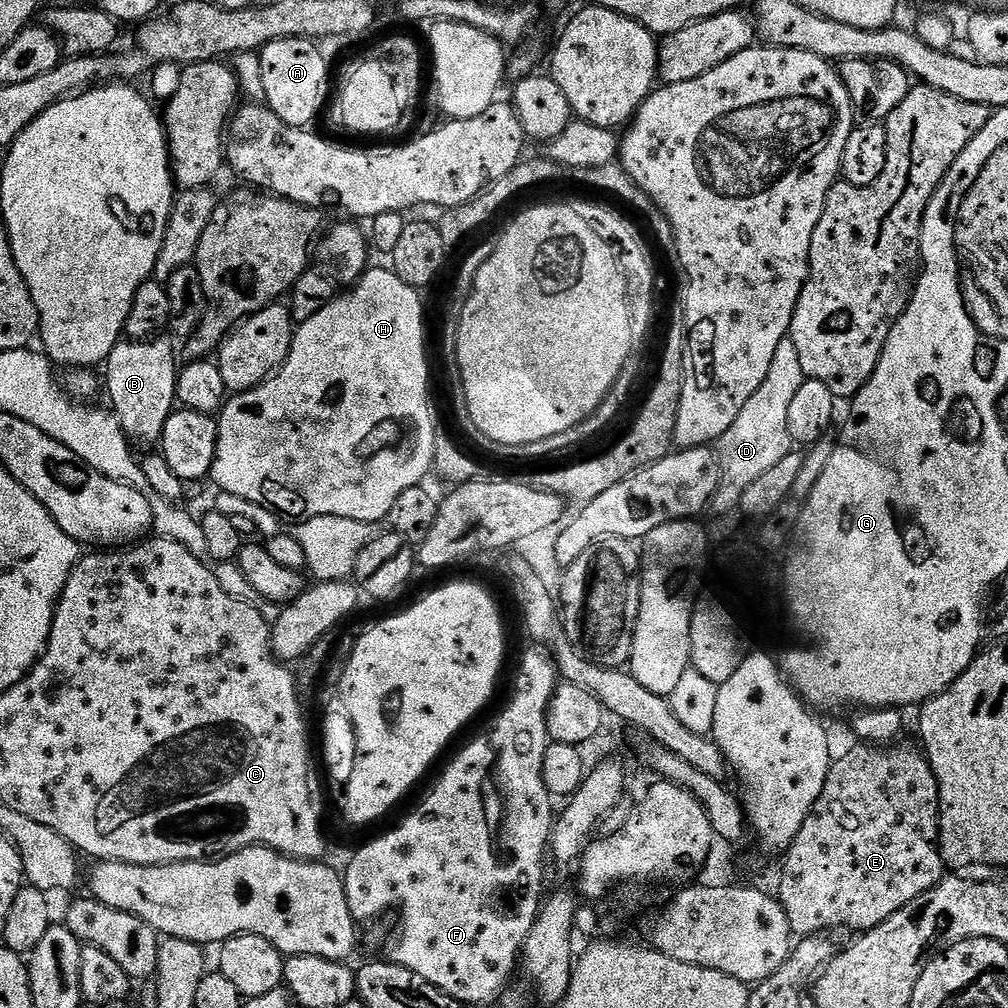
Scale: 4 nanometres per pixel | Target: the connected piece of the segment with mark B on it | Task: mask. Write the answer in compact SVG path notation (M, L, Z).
M164 334L157 335L147 342L133 342L131 339L124 338L114 346L114 350L108 355L106 396L108 392L109 402L107 401L107 403L110 405L111 411L116 413L125 436L137 445L139 445L138 443L159 445L162 434L166 430L166 422L172 417L173 411L177 407L178 363L176 364L175 346L177 347Z

